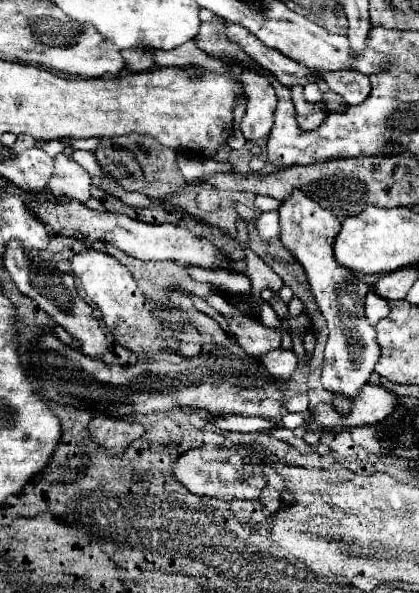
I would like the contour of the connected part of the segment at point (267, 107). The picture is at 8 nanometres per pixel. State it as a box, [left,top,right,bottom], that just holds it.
[241,73,277,141]

